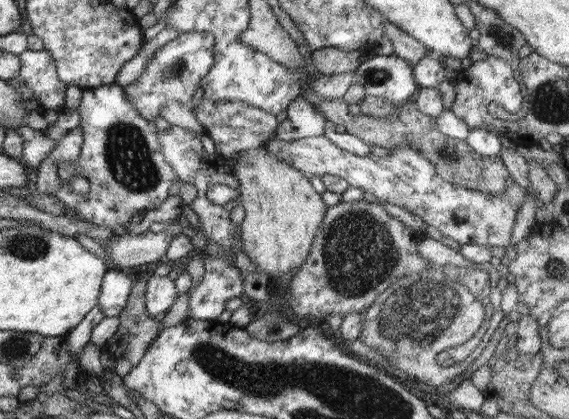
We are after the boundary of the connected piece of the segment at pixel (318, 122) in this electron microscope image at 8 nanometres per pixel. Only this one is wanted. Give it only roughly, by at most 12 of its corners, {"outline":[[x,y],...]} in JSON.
{"outline":[[302,96],[287,106],[274,137],[324,135],[328,119]]}

